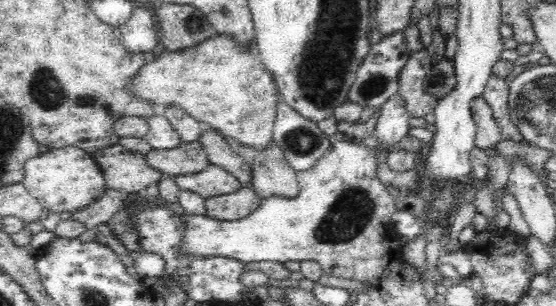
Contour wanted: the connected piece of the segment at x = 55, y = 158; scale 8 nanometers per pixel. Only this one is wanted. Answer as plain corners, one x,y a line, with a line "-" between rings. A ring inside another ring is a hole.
76,146
51,149
25,162
22,182
27,190
51,212
73,212
99,200
107,185
93,155

